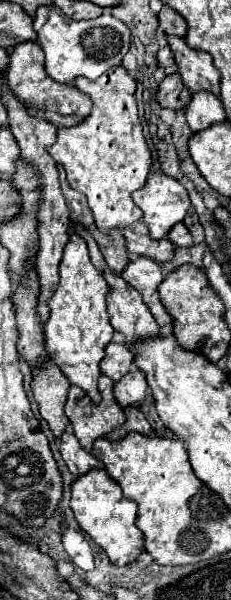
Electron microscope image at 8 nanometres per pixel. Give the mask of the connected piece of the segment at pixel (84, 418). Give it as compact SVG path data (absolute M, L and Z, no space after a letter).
M102 375L98 387L102 395L102 401L98 405L94 405L86 395L82 395L82 391L74 385L70 387L66 401L66 415L72 423L74 435L78 437L82 449L86 449L88 453L92 451L92 445L98 437L108 435L126 421L124 411L116 403L112 393L114 383L106 375Z

